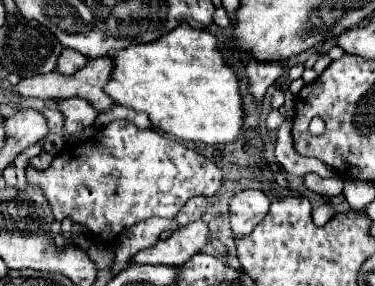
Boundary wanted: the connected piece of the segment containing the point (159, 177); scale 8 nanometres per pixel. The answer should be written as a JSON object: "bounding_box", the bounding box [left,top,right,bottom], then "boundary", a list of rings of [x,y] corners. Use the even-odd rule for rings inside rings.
{"bounding_box":[27,120,221,242],"boundary":[[[115,120],[101,128],[95,138],[81,146],[69,146],[57,154],[47,170],[37,170],[27,166],[27,180],[45,190],[45,196],[53,208],[55,220],[71,218],[87,226],[93,234],[101,236],[107,242],[113,242],[125,228],[159,216],[175,220],[177,212],[191,196],[213,196],[221,188],[221,170],[209,158],[197,154],[191,148],[185,148],[181,142],[159,134],[153,128],[139,130],[135,124],[125,120]]]}

